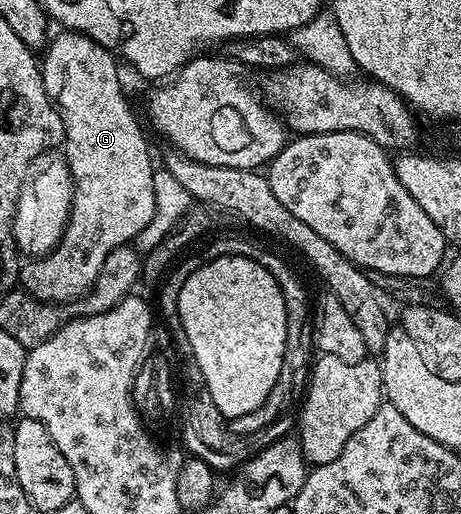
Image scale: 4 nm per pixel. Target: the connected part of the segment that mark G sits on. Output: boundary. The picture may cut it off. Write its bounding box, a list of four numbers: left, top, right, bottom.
[18,30,154,302]

